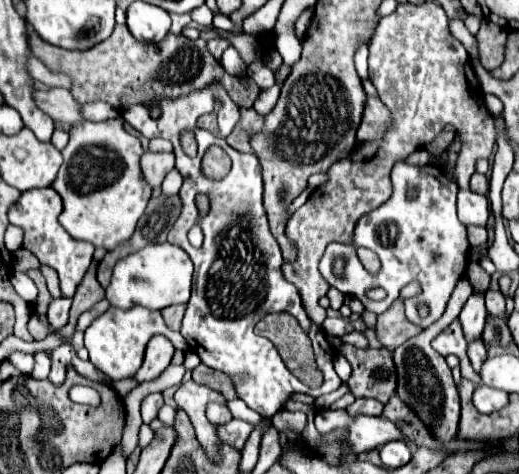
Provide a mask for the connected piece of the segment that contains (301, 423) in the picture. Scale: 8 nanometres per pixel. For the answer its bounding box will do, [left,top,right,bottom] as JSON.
[271,410,305,434]

